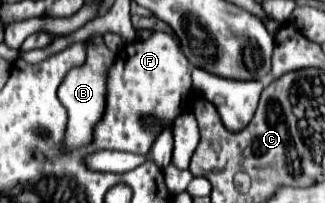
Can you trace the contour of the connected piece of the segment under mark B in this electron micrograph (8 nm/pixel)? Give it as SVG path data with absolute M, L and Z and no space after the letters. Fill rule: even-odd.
M97 35L89 37L85 41L85 47L87 47L85 65L79 69L73 69L67 75L67 79L63 81L63 85L59 87L59 99L69 113L69 123L67 123L67 131L65 131L65 145L69 149L83 147L93 139L93 127L101 119L103 109L105 109L105 77L114 62L114 59L109 59L109 49L105 47L103 37L97 37Z

